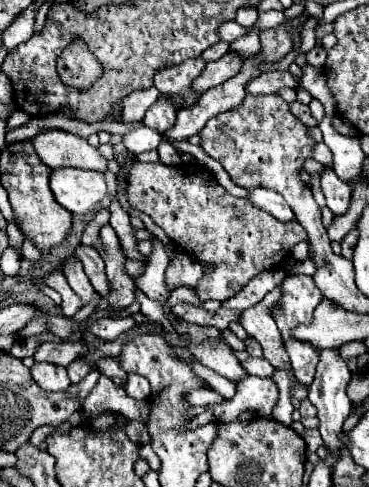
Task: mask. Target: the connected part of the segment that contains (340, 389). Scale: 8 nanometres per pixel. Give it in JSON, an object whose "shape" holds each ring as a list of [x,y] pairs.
{"shape":[[[322,350],[320,352],[320,362],[318,362],[318,368],[316,368],[316,378],[314,382],[310,384],[310,392],[308,392],[308,400],[316,406],[318,410],[318,420],[320,420],[320,436],[324,440],[324,446],[328,450],[326,458],[324,458],[324,464],[334,470],[336,462],[340,460],[340,450],[342,450],[342,440],[340,440],[340,434],[342,434],[342,424],[344,420],[348,418],[350,410],[352,410],[352,402],[348,400],[346,396],[346,386],[350,382],[350,370],[346,366],[346,362],[338,356],[336,350]]]}

